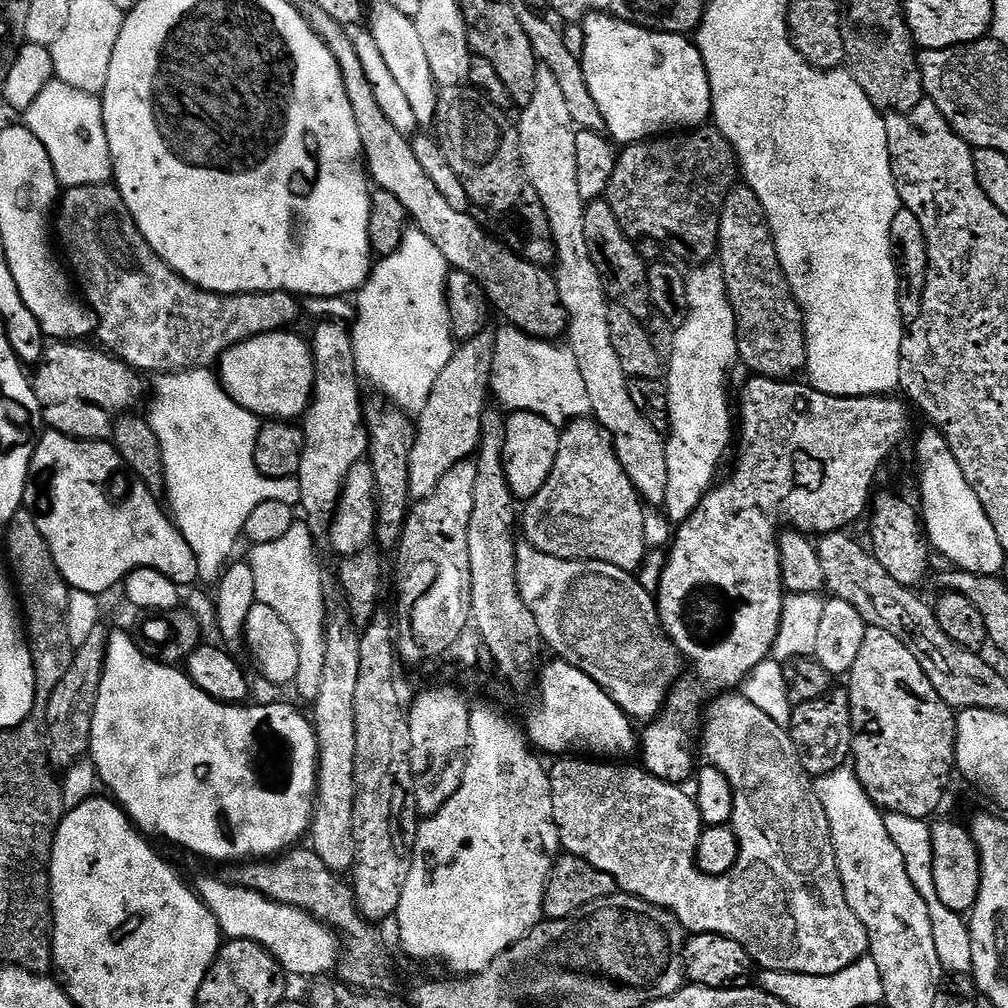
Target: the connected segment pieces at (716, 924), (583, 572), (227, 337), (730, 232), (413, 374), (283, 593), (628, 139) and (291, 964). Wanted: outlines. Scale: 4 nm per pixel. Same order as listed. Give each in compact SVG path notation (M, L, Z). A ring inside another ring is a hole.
M720 694L712 704L712 709L707 709L706 719L702 724L702 737L704 736L704 756L711 767L716 768L726 778L732 787L734 794L734 810L730 827L736 831L736 837L740 843L740 857L732 869L720 875L709 874L700 871L696 863L696 851L700 849L700 833L702 821L700 808L696 805L691 795L683 792L681 785L676 782L660 780L643 767L631 768L628 762L597 762L592 758L560 758L553 768L550 768L552 782L552 801L554 802L554 822L556 829L560 831L560 843L563 851L570 856L577 856L590 866L598 866L606 874L616 879L616 887L621 893L642 897L659 908L665 908L680 919L680 924L689 933L717 932L723 936L729 936L739 940L746 951L752 955L753 961L761 969L769 972L797 972L798 974L810 974L811 976L829 976L846 970L854 962L858 962L868 952L868 932L862 926L858 914L850 910L850 902L846 902L846 894L842 886L842 878L836 861L836 851L832 841L830 822L826 818L826 810L822 810L822 802L816 793L816 785L813 777L805 773L798 750L794 746L789 729L783 724L774 722L754 702L750 702L743 694Z
M520 542L516 545L516 577L518 578L518 590L522 594L522 602L526 602L526 606L530 606L530 610L534 614L534 618L538 618L538 626L540 633L544 639L545 645L549 649L556 651L555 655L559 659L565 660L567 664L574 665L578 670L582 670L582 674L586 674L594 682L598 682L598 686L602 686L605 692L611 696L614 703L626 713L633 721L651 722L660 715L663 707L668 702L669 693L677 687L676 679L683 674L684 668L686 672L686 661L683 654L677 650L675 642L666 634L666 630L660 621L660 610L658 600L655 595L652 596L639 584L633 573L626 570L618 570L618 566L610 566L610 562L598 562L597 560L567 560L566 558L554 558L545 552L539 552L532 544Z
M111 183L91 184L90 186L67 189L58 200L58 215L54 220L54 232L55 235L56 232L60 235L60 244L64 247L64 252L68 255L73 270L76 271L76 280L80 283L81 290L84 291L85 297L83 296L83 299L98 321L98 337L100 336L101 340L99 343L111 355L117 356L141 374L149 374L148 372L152 372L151 374L184 372L188 369L211 369L219 361L220 356L226 354L226 350L230 350L235 344L241 344L262 334L291 329L293 327L292 323L300 316L301 301L290 292L237 292L235 296L225 296L223 292L202 290L186 278L179 276L161 256L154 254L154 250L146 242L146 238L142 238L130 210L126 210L126 202L122 198L122 194Z
M747 186L733 188L722 206L720 229L718 230L720 246L718 263L724 272L724 281L728 287L728 297L736 315L736 351L739 359L749 368L749 373L775 380L792 380L795 372L803 373L808 362L808 340L804 337L804 314L800 303L794 298L792 288L788 285L786 274L780 265L776 253L776 243L772 237L772 227L768 224L766 210Z
M412 226L394 254L383 257L358 293L360 313L351 325L357 373L401 412L418 414L454 351L452 323L444 287L449 266L442 250Z
M297 522L278 538L278 542L266 542L255 545L252 553L246 556L247 563L254 570L254 582L256 583L256 599L261 604L270 606L274 614L278 614L294 630L294 638L298 642L298 674L294 681L294 689L302 699L315 702L322 686L322 672L326 662L326 648L324 644L324 629L326 627L326 612L324 616L324 576L320 573L320 560L316 557L316 544L307 523Z
M592 12L584 17L582 25L585 32L582 63L586 84L605 120L607 135L617 145L636 144L640 140L650 140L677 130L695 130L709 123L712 114L710 82L700 49L687 35L651 32L606 12Z
M204 876L194 891L200 901L214 914L220 923L221 933L228 940L253 940L279 962L285 973L296 976L323 977L337 967L342 956L342 944L337 933L326 924L315 920L310 913L289 904L279 904L266 898L260 892L254 891L239 883L227 884L224 880L215 880L212 876Z

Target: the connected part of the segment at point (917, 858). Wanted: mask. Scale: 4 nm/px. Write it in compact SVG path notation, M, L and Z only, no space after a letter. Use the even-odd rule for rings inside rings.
M887 813L885 815L886 830L890 833L895 846L902 853L903 861L906 864L906 872L914 883L923 900L927 902L927 909L930 910L931 930L934 935L934 948L938 953L938 960L941 969L945 973L967 975L972 971L974 962L974 950L972 949L972 929L963 918L963 915L947 908L940 902L938 891L934 883L933 872L933 844L931 825L920 819L910 818L908 815Z

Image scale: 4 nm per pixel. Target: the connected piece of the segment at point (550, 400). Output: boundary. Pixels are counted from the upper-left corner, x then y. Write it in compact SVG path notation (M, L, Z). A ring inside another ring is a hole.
M511 326L505 327L505 329L505 332L502 332L502 330L496 332L496 349L494 350L494 366L492 367L492 383L490 385L495 399L497 396L505 404L505 406L503 405L505 409L512 412L533 412L557 426L564 426L571 421L587 417L592 410L590 406L590 394L586 394L586 382L582 382L582 370L578 370L578 362L574 358L571 347L563 346L564 348L559 348L559 343L538 340L535 336L528 336L525 332L520 332Z

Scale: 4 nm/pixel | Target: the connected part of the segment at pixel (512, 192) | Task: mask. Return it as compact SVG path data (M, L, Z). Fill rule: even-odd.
M471 86L440 88L438 110L434 131L440 139L440 152L448 163L448 168L464 183L468 196L480 208L493 208L496 212L512 212L514 219L520 223L522 231L528 235L528 245L522 249L525 260L537 264L540 268L548 268L556 262L556 243L550 230L550 218L546 218L546 210L538 198L538 190L528 181L524 172L524 163L520 157L520 129L515 123L508 121L508 116L501 105L488 99L484 93Z

